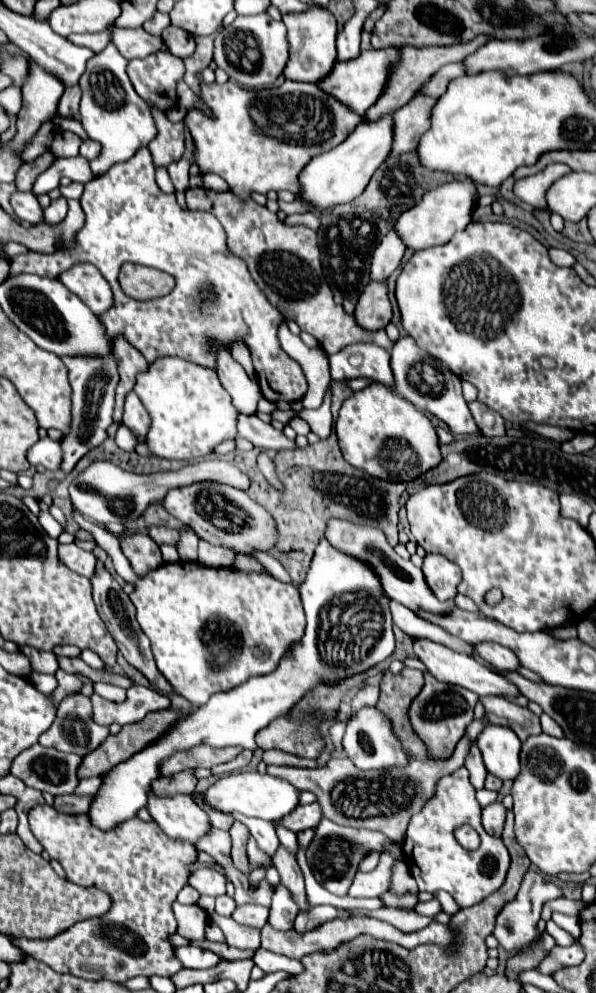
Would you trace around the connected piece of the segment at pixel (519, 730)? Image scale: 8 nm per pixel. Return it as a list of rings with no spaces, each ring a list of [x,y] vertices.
[[[485,696],[479,700],[489,724],[511,728],[519,740],[527,740],[529,736],[541,732],[539,716],[535,716],[529,708],[523,708],[503,696]]]

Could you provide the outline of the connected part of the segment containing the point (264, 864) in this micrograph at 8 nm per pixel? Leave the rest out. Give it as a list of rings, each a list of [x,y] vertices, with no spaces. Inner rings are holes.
[[[249,836],[249,840],[247,840],[247,858],[249,858],[251,870],[253,870],[253,868],[269,868],[269,866],[271,866],[269,856],[267,856],[263,850],[257,848],[257,844],[255,844],[255,840],[253,840],[251,836]]]

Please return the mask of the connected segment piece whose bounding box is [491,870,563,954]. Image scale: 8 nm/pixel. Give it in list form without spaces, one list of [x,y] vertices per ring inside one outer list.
[[[527,870],[527,874],[523,876],[523,882],[521,882],[521,888],[519,888],[519,894],[515,900],[507,902],[501,912],[497,914],[497,920],[495,920],[495,928],[493,928],[493,936],[497,938],[499,946],[507,952],[521,952],[529,946],[533,946],[535,942],[541,940],[541,932],[537,930],[537,922],[541,918],[541,908],[547,900],[555,900],[555,898],[563,898],[563,890],[549,882],[541,872],[537,870]]]

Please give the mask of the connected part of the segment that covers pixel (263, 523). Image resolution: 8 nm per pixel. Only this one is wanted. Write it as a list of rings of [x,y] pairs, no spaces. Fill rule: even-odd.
[[[195,482],[181,488],[171,488],[163,500],[169,514],[191,526],[197,536],[215,546],[229,546],[237,554],[269,552],[277,542],[277,528],[271,514],[251,500],[243,490],[219,482]],[[197,502],[197,512],[195,512]]]

